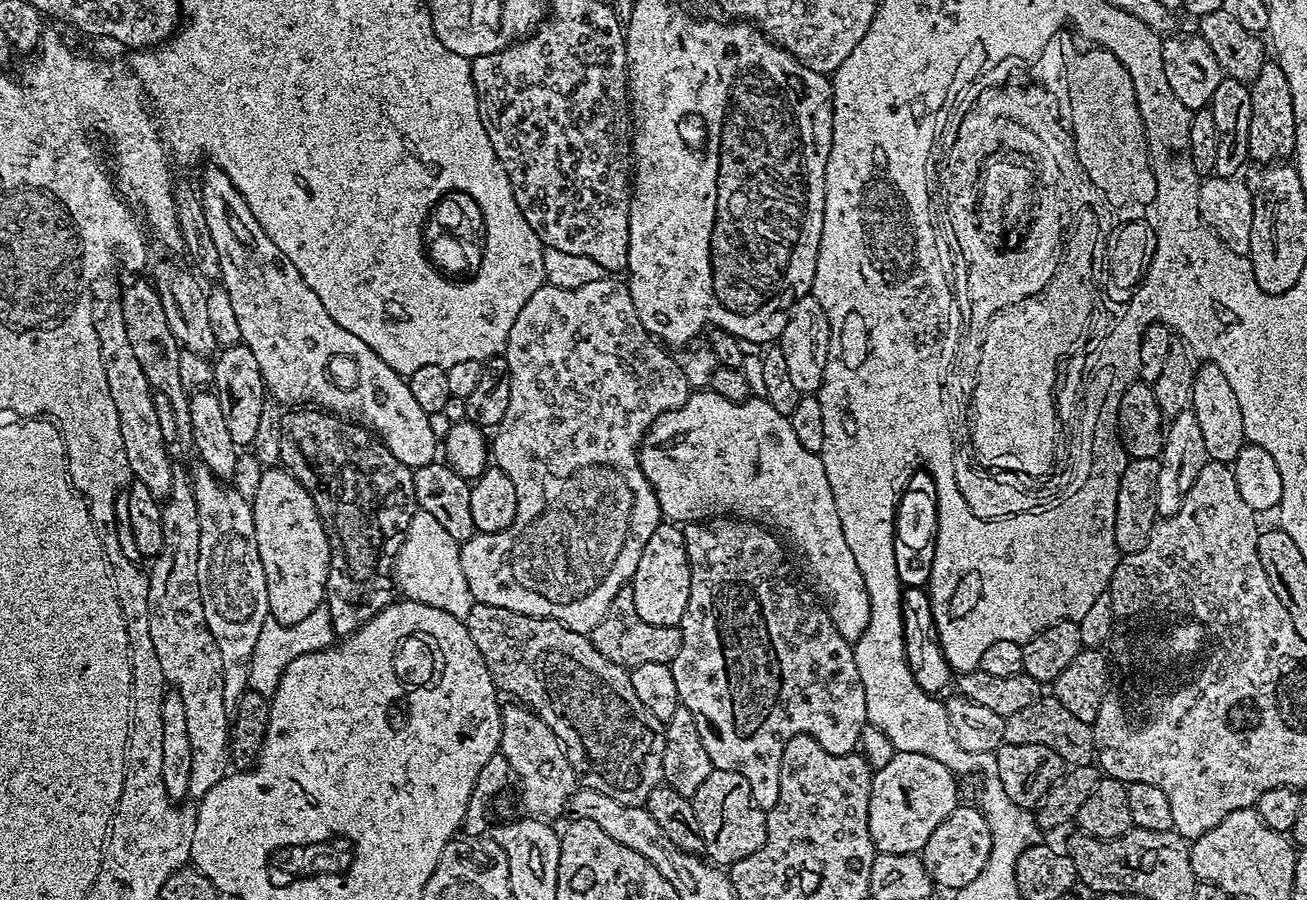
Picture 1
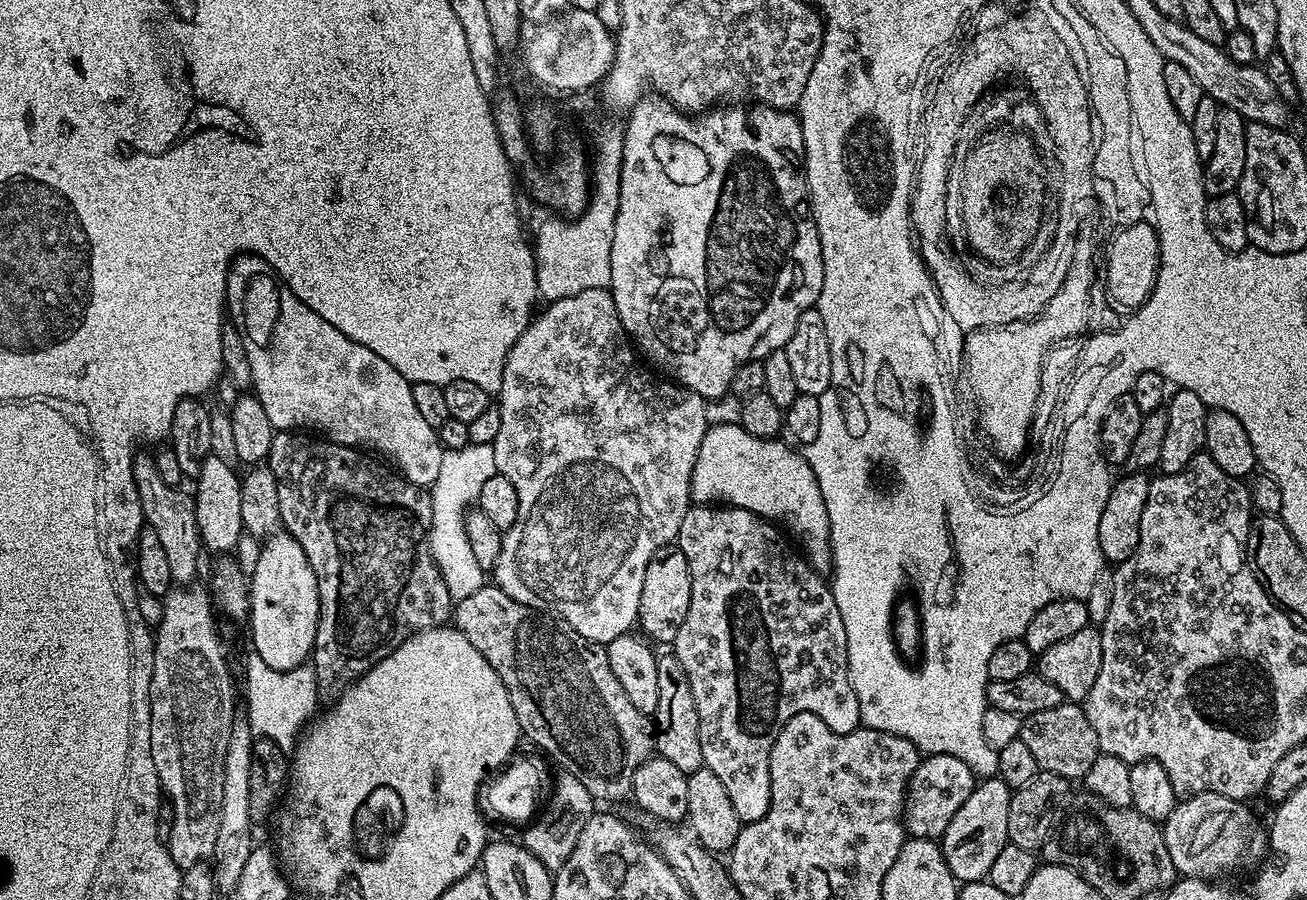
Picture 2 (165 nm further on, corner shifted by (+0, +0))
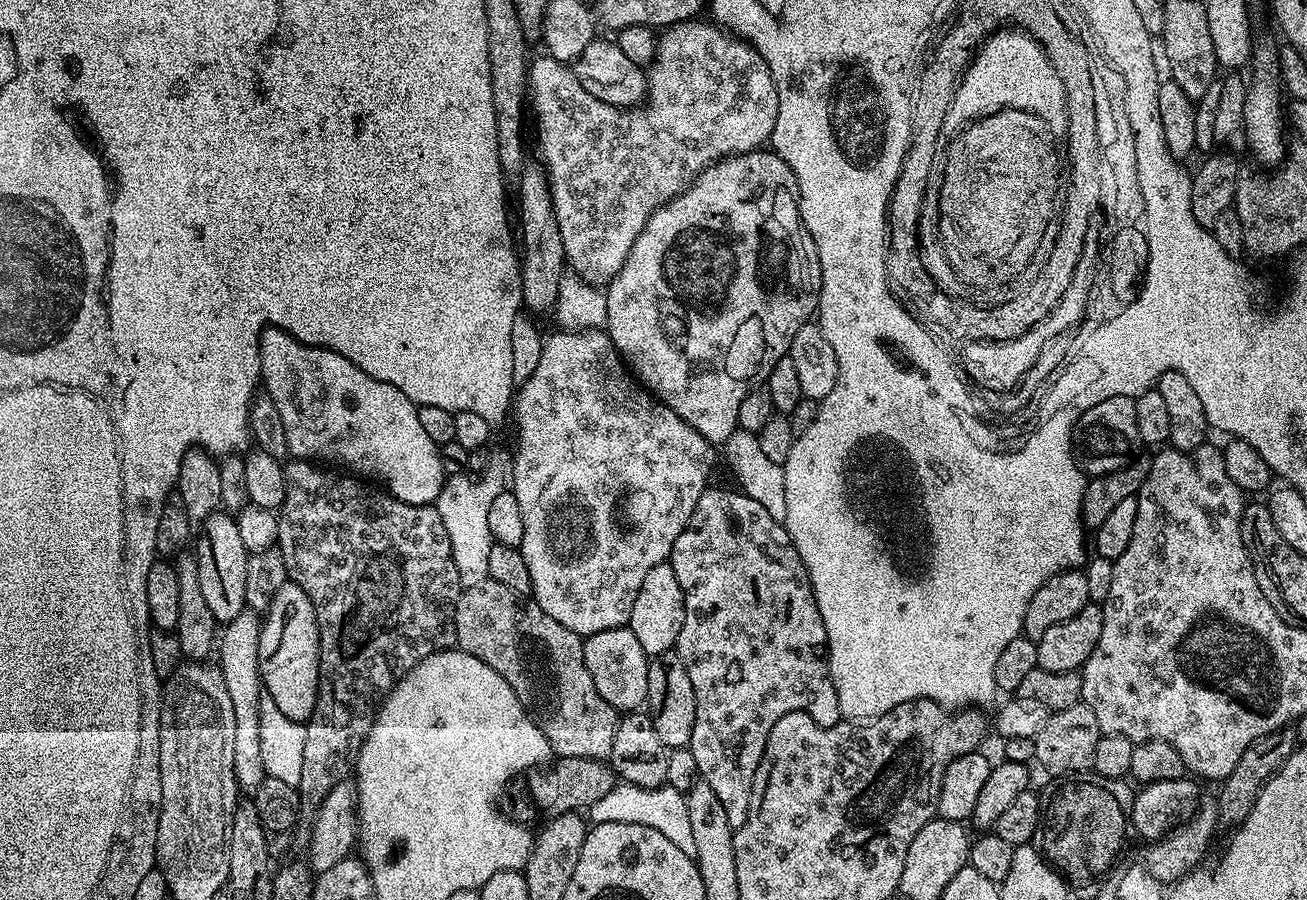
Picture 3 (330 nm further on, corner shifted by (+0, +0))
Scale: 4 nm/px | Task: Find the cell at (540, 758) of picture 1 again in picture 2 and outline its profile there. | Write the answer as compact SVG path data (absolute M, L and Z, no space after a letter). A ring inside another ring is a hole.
M561 771L560 777L555 777L551 785L548 805L537 815L537 818L524 829L522 843L549 871L555 872L565 864L566 858L573 853L577 845L578 836L586 826L593 813L596 811L590 790L574 778L574 774Z

